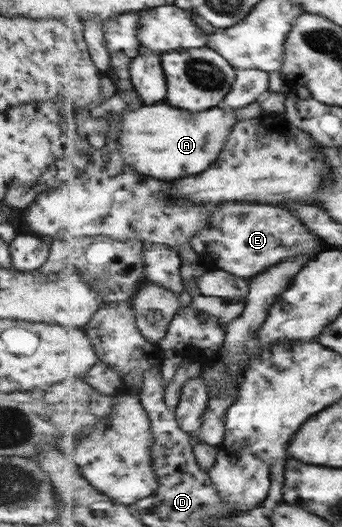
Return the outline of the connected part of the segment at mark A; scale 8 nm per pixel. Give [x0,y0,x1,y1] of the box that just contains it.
[118,101,239,181]

